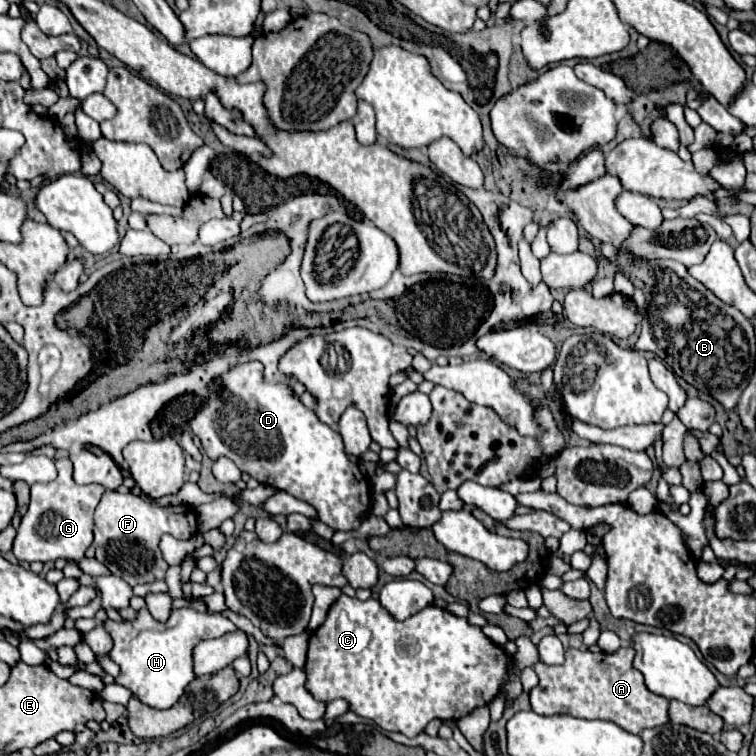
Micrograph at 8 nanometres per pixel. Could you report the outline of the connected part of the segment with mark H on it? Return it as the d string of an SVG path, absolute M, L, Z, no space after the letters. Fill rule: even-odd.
M177 608L171 612L171 618L165 624L157 624L147 610L139 610L135 620L113 622L107 619L103 626L111 638L113 648L109 658L119 664L121 674L117 676L117 684L129 688L135 698L151 708L171 708L185 686L195 678L193 676L193 660L191 650L203 638L221 638L229 632L235 632L237 626L221 616L221 614L205 614L193 608Z

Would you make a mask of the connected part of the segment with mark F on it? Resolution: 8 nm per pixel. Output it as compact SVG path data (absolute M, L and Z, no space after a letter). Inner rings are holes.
M109 490L103 494L97 510L95 510L95 540L93 540L93 548L95 548L95 558L99 562L103 562L111 574L123 578L129 586L135 584L151 584L155 580L165 578L165 572L169 568L169 564L165 562L165 558L161 556L159 550L159 540L163 534L171 534L179 540L189 540L193 534L197 534L197 514L195 508L185 506L185 510L179 508L155 508L147 502L143 502L139 496L133 496L129 492L117 492L117 490Z

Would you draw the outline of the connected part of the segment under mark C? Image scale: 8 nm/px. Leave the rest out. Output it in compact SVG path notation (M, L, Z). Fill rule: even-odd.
M341 594L331 606L325 624L309 638L303 672L307 676L305 688L315 700L329 704L337 698L343 698L349 704L349 710L357 716L373 720L383 730L401 732L409 738L415 738L435 718L461 720L475 708L489 704L509 682L511 662L513 656L491 642L481 628L469 624L467 618L451 614L449 610L429 606L407 620L397 622L385 612L385 608L381 608L379 600L369 598L367 602L361 602Z

